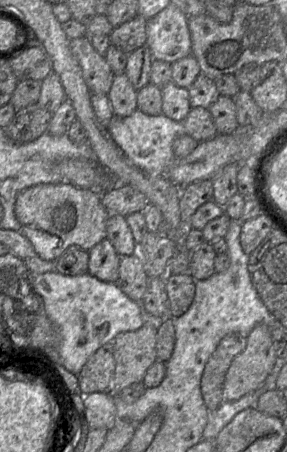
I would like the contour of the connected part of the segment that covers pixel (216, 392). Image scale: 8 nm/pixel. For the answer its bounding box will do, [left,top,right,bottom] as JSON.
[200,333,246,412]

